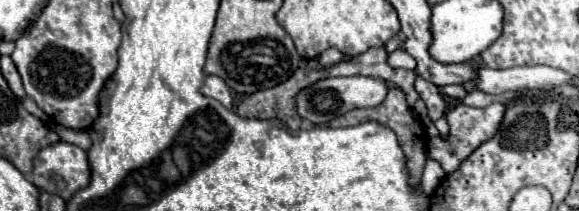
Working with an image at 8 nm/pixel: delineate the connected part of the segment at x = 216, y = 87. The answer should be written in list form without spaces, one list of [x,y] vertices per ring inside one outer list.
[[[206,76],[200,90],[202,90],[204,96],[210,96],[210,98],[222,102],[226,108],[232,106],[232,94],[230,94],[230,88],[228,88],[228,86],[224,84],[224,80],[220,80],[218,76]]]

